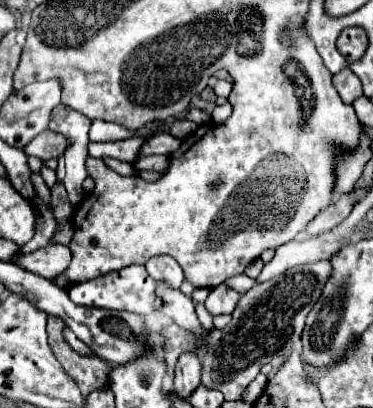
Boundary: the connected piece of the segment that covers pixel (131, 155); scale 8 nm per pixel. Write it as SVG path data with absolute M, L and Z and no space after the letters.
M131 137L125 141L111 141L111 143L89 143L88 155L91 157L113 157L125 163L135 165L139 159L139 151L143 147L144 139L141 137Z

